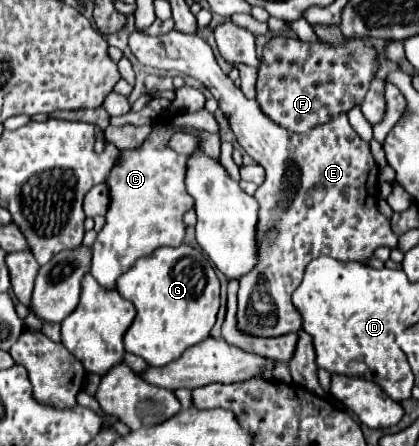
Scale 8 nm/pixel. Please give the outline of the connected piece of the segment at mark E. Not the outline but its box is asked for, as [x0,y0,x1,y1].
[130,30,398,338]

